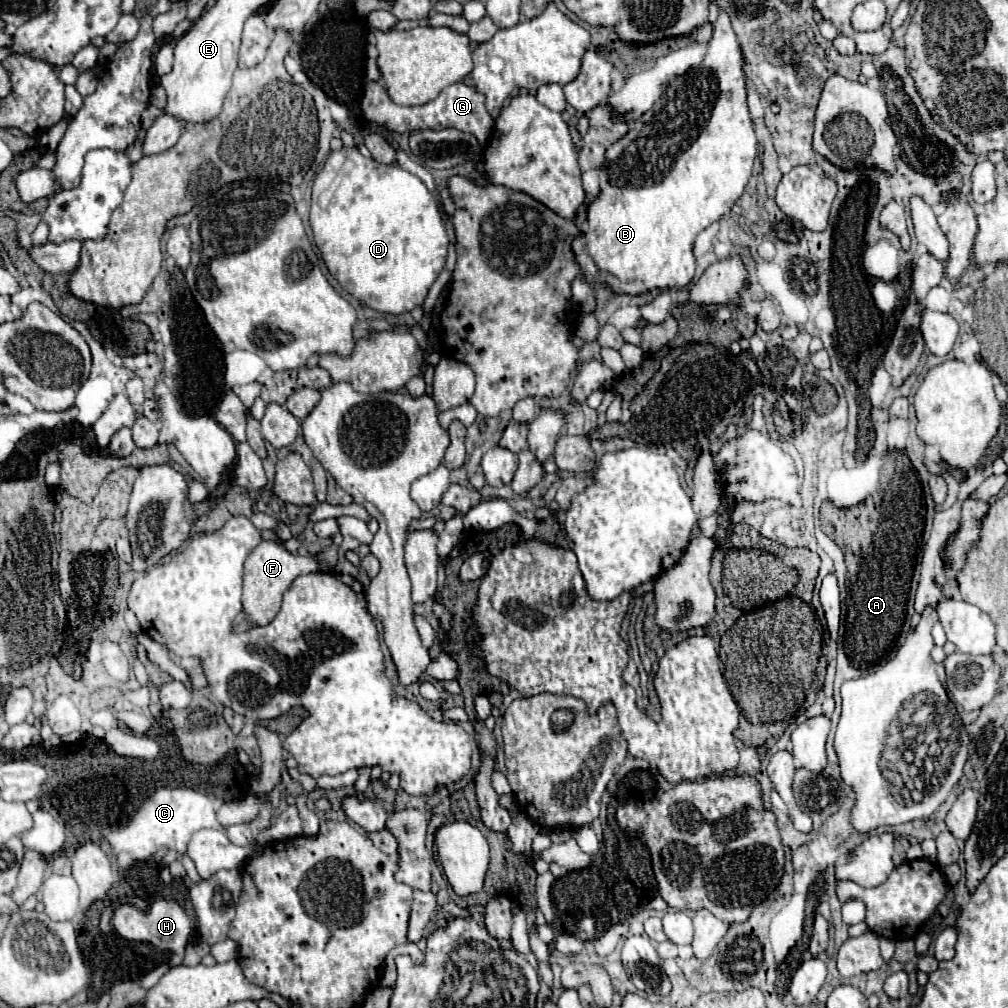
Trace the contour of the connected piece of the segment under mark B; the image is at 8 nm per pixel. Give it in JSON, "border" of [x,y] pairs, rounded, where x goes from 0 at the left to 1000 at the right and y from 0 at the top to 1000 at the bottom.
{"border":[[[717,10],[713,12],[701,46],[703,56],[699,62],[672,75],[656,99],[628,121],[624,131],[602,149],[594,169],[596,192],[582,208],[586,240],[582,240],[582,232],[568,240],[576,270],[588,280],[596,276],[614,292],[638,292],[648,286],[682,284],[689,272],[688,240],[691,232],[725,208],[745,177],[751,147],[741,105],[737,50]]]}

